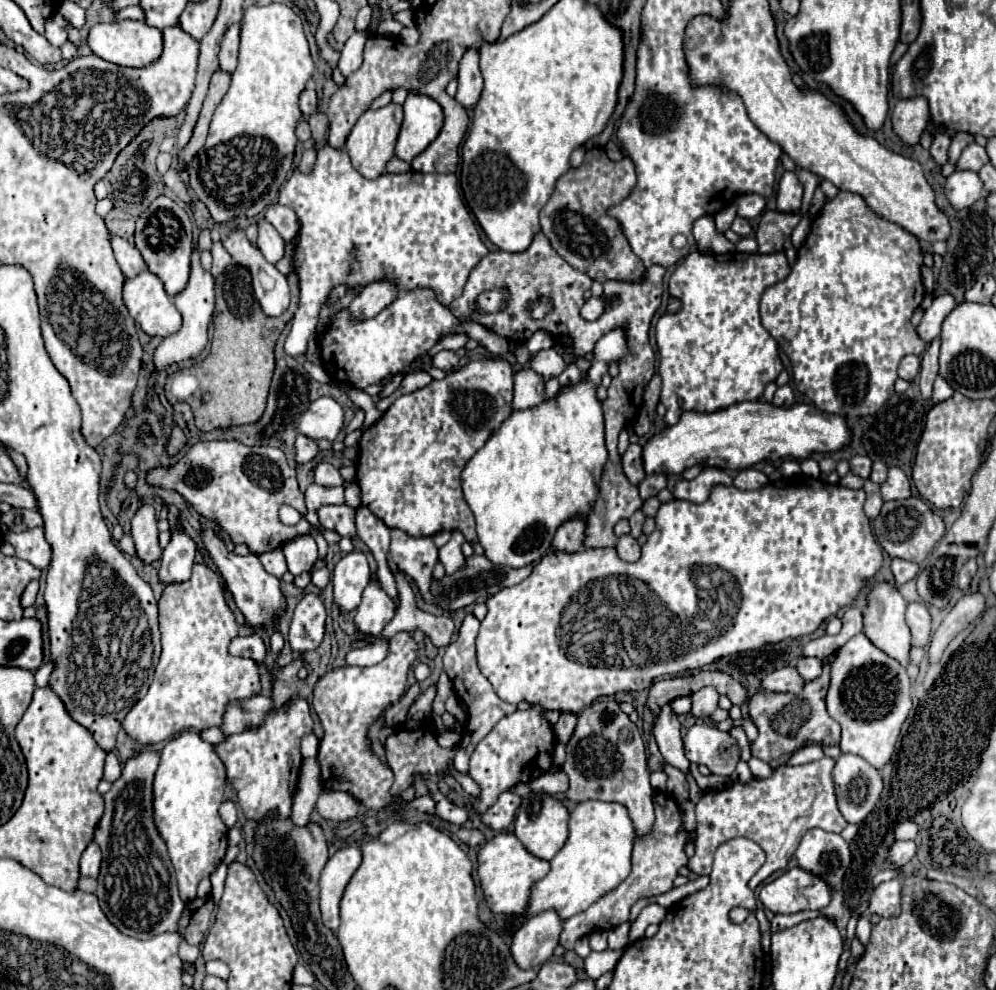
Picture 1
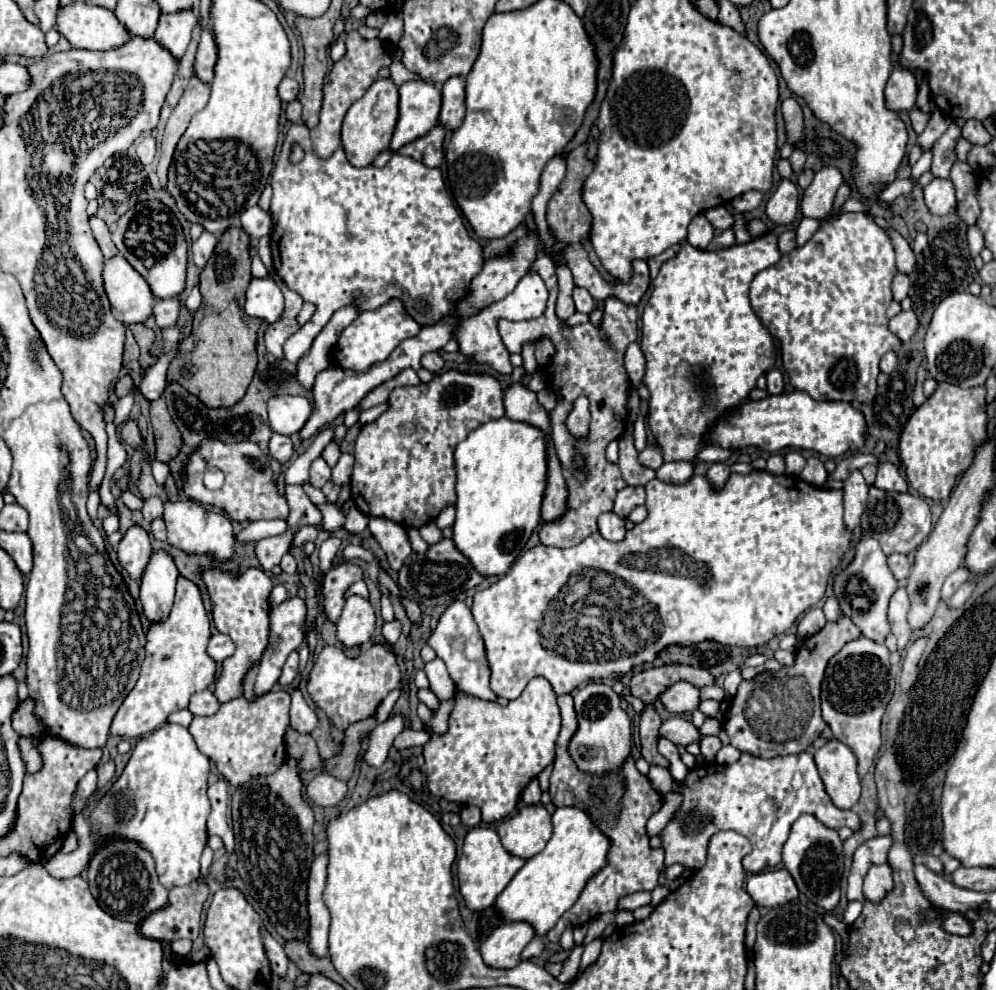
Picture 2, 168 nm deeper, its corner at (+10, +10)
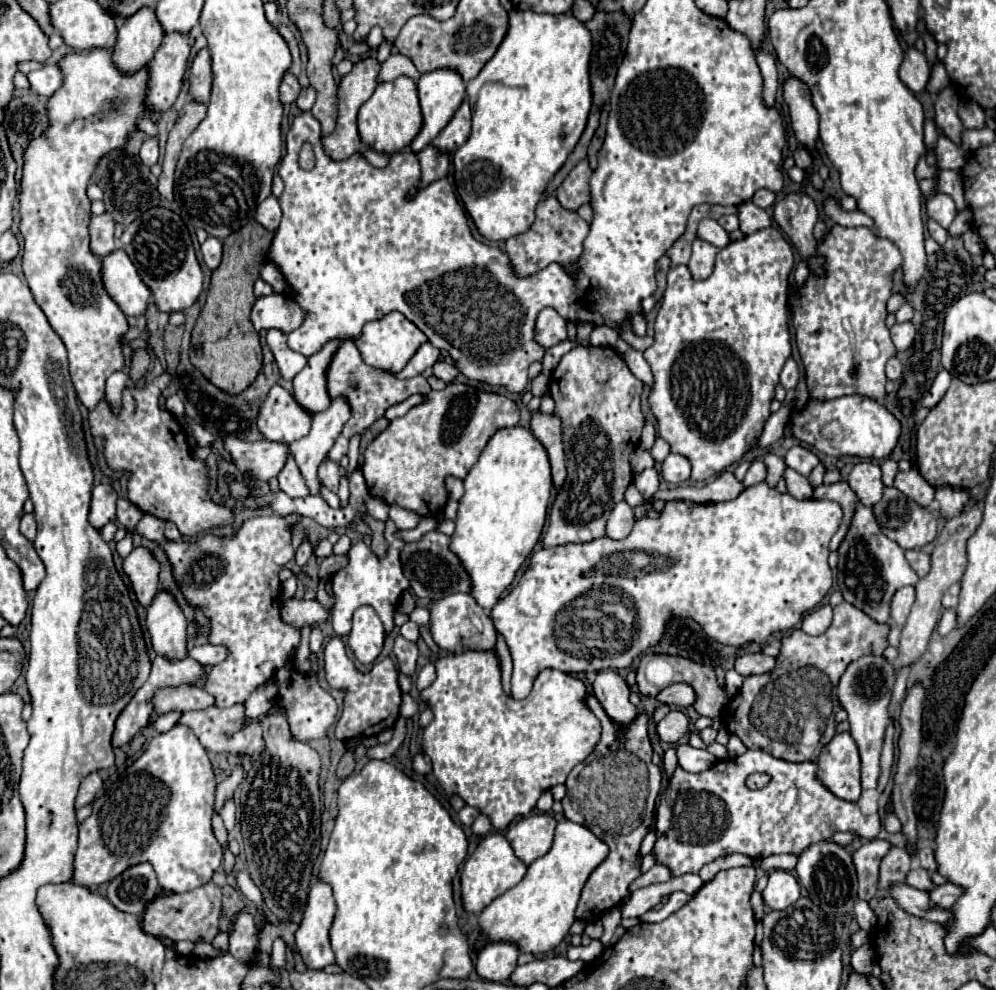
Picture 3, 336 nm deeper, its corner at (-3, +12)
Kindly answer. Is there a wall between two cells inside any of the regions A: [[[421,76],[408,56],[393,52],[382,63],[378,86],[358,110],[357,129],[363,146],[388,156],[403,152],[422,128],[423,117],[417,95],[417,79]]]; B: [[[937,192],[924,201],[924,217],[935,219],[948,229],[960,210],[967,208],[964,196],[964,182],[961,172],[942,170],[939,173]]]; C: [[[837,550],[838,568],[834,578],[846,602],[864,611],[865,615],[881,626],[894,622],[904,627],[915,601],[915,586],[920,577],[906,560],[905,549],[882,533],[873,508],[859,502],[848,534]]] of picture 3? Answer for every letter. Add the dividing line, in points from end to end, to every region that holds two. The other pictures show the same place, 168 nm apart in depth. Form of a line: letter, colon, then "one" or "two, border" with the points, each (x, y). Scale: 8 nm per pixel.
A: two, border (416, 80), (402, 74), (392, 80), (378, 83)
B: two, border (937, 192), (946, 192), (955, 203), (958, 211)
C: two, border (914, 587), (911, 585), (902, 586), (893, 595), (889, 610), (891, 621)

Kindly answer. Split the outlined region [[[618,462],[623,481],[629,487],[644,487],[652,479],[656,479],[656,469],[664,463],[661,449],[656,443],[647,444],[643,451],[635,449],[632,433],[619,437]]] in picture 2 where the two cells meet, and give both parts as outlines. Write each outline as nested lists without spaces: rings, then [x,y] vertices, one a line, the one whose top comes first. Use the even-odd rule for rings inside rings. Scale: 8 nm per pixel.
[[[626,433],[619,437],[618,462],[623,481],[629,487],[644,487],[652,479],[656,479],[656,470],[648,469],[639,463],[639,452],[635,449],[632,433]]]
[[[656,443],[647,444],[647,447],[639,452],[638,460],[641,465],[653,470],[659,469],[664,463],[661,449]]]

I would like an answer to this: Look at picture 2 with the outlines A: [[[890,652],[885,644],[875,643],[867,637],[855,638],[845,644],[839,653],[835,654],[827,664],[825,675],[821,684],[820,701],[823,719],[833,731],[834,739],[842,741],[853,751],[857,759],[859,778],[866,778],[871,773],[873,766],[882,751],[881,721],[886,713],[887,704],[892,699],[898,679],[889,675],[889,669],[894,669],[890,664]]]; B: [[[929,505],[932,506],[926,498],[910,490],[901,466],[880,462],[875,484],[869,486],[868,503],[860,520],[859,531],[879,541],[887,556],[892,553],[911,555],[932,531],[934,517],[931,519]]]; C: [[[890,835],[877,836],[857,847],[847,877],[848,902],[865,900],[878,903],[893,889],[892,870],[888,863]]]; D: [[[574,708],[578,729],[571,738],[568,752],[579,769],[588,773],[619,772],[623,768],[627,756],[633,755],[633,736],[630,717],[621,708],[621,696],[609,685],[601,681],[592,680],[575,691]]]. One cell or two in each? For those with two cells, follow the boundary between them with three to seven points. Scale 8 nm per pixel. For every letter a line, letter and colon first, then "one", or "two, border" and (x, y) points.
A: one
B: two, border (873, 486), (877, 486), (885, 491), (910, 491)
C: two, border (887, 862), (874, 864), (864, 874), (861, 889), (865, 899)
D: one

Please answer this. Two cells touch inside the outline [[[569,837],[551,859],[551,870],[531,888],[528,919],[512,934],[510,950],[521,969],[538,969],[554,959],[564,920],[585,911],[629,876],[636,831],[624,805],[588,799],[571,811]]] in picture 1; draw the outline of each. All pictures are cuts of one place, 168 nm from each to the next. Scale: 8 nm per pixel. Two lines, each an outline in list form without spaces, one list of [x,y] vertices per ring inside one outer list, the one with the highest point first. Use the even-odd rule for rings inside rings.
[[[598,799],[581,801],[571,811],[568,827],[569,837],[551,859],[551,870],[531,888],[528,916],[555,910],[561,919],[569,919],[617,888],[631,872],[636,831],[624,805]]]
[[[555,910],[543,911],[528,919],[512,934],[510,950],[521,969],[538,969],[554,959],[564,920]]]

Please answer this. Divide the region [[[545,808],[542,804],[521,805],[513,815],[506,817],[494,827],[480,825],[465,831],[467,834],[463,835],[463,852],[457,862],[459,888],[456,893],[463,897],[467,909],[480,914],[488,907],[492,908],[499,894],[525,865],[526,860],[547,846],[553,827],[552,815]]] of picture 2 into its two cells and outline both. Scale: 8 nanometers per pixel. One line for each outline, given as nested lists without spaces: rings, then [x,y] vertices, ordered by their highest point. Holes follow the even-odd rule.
[[[542,804],[521,805],[513,815],[494,825],[507,852],[529,860],[547,846],[553,827],[552,815],[545,808]]]
[[[480,825],[467,829],[464,833],[464,845],[459,862],[457,862],[457,879],[459,888],[457,895],[463,897],[467,909],[474,913],[482,913],[485,909],[492,908],[499,894],[507,887],[517,871],[525,865],[526,860],[507,852],[495,827]]]

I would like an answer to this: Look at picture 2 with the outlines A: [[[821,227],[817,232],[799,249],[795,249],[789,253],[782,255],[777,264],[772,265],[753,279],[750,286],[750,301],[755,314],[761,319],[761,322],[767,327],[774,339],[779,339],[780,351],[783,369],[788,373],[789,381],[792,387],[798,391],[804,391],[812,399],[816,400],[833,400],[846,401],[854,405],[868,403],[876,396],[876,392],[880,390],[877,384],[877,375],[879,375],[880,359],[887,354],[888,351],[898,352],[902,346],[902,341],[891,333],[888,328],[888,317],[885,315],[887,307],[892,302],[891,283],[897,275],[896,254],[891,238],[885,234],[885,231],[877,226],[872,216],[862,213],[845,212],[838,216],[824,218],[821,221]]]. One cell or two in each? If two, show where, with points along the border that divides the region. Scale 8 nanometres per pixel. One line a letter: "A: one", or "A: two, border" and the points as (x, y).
A: one

